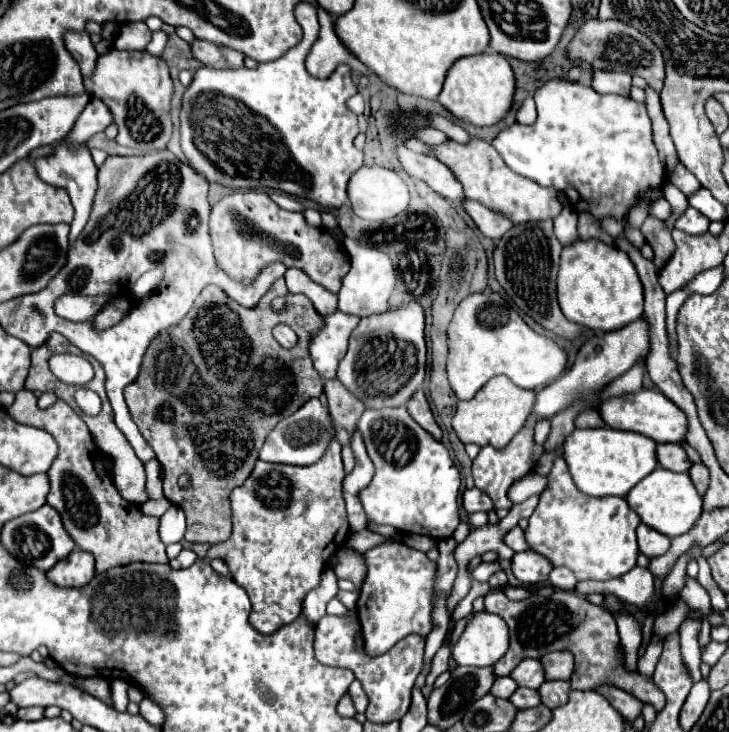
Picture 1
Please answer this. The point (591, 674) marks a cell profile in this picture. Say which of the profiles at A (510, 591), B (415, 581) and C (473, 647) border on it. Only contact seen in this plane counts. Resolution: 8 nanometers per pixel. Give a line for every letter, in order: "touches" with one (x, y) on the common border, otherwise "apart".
A: touches (513, 599)
B: apart
C: touches (508, 631)

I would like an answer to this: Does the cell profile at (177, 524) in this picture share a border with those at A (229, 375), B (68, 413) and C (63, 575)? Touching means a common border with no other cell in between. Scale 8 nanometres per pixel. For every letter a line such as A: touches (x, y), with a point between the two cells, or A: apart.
A: touches (185, 517)
B: touches (159, 533)
C: apart

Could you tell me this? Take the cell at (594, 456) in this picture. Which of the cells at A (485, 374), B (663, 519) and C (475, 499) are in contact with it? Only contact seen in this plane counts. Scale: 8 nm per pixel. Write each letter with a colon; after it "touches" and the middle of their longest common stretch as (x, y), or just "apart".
A: apart
B: touches (642, 480)
C: apart

